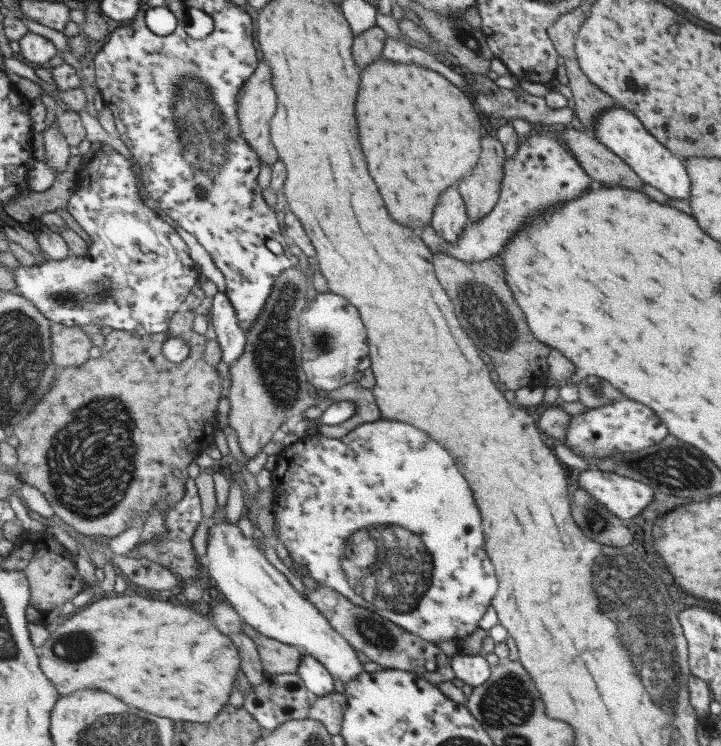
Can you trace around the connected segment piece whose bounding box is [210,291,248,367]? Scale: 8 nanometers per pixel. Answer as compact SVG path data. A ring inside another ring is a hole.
M226 291L213 296L211 323L222 349L222 361L232 366L243 354L248 342L247 331L241 327L237 311Z

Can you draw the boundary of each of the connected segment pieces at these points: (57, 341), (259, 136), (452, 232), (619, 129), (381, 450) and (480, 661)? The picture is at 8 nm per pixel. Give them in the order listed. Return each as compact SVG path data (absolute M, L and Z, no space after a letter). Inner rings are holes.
M53 325L53 354L57 368L77 367L86 364L93 348L91 335L81 326Z
M261 58L257 70L240 91L238 106L241 129L243 129L245 139L259 153L259 159L263 164L273 166L280 160L280 153L272 139L272 120L273 116L277 114L277 92L273 87L273 69L267 59Z
M457 188L445 192L445 196L441 196L441 204L435 208L432 222L437 234L441 238L445 238L447 242L455 244L455 242L459 242L459 238L469 222L470 218L464 196L459 194Z
M617 104L597 116L595 122L595 138L617 155L642 180L642 184L649 184L661 191L668 198L688 200L691 192L689 175L682 161L677 160L665 146L661 146L653 136L645 130L643 124L634 114L619 108Z
M382 418L378 422L363 424L356 430L353 430L353 432L342 436L341 438L329 438L323 434L304 437L303 440L297 441L295 444L289 445L288 447L283 447L283 449L278 452L277 463L273 468L272 478L275 496L271 506L271 511L274 513L274 518L276 518L277 522L277 538L283 542L283 545L287 548L291 558L297 566L299 566L299 568L302 568L302 566L307 568L308 579L310 581L318 582L318 584L321 585L329 585L329 587L337 589L339 593L345 597L349 597L349 599L351 599L355 604L373 609L374 611L379 611L387 620L398 624L401 628L404 628L406 632L418 635L421 639L429 640L429 642L433 642L433 644L439 644L439 642L451 642L451 640L463 640L463 638L471 636L473 632L480 629L481 619L484 618L485 613L489 610L489 607L492 606L493 599L496 598L498 591L497 588L500 586L499 582L497 582L495 566L493 566L491 558L489 558L487 552L485 552L485 536L483 536L483 524L481 524L483 520L481 520L481 512L479 512L479 508L475 508L473 492L471 492L471 488L469 488L465 476L459 474L459 468L455 466L455 460L451 458L451 454L449 454L441 444L437 444L435 440L431 440L425 432L421 432L419 428L413 428L413 426L409 426L409 424L401 424L401 422L393 422ZM423 594L425 594L425 606L423 606L423 602L419 600Z
M455 654L451 657L457 678L471 687L479 687L492 678L493 666L485 660L485 654Z

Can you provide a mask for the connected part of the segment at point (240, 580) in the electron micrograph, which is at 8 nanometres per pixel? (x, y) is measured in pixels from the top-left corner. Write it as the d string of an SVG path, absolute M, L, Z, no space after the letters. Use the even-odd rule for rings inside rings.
M223 517L221 522L210 526L208 533L207 562L205 563L207 574L215 580L218 589L229 600L230 604L240 614L245 623L256 628L264 636L299 647L305 654L311 654L313 658L317 658L319 662L327 666L327 670L333 674L336 680L341 680L346 685L351 680L357 680L361 674L365 673L363 662L359 660L359 654L355 652L356 648L333 628L328 617L311 600L307 599L301 592L297 592L291 586L291 582L287 580L287 576L279 572L265 558L263 551L255 546L256 542L254 539L243 536L243 530L239 528L239 524L227 522L225 517Z

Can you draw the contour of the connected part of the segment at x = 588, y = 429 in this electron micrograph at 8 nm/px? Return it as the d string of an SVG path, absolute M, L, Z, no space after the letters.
M619 400L572 416L565 430L565 446L577 456L591 457L593 462L597 462L597 459L605 455L614 454L615 450L637 451L661 442L665 436L665 424L649 408L633 400Z

